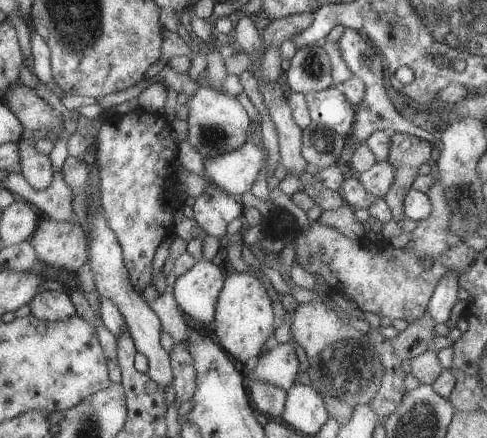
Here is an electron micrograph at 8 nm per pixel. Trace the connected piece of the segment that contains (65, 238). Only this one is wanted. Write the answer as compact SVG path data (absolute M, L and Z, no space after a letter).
M43 216L29 242L43 264L75 272L87 262L89 243L86 237L76 222L62 222Z

